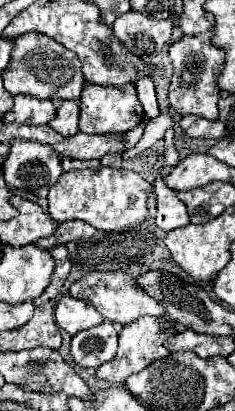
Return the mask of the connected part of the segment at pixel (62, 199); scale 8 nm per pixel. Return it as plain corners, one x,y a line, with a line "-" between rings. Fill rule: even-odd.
100,166
96,170
84,168
64,172
58,178
48,192
48,212
56,222
84,220
102,232
124,232
140,226
148,218
148,198
152,192
152,184
146,182
138,172
108,166

